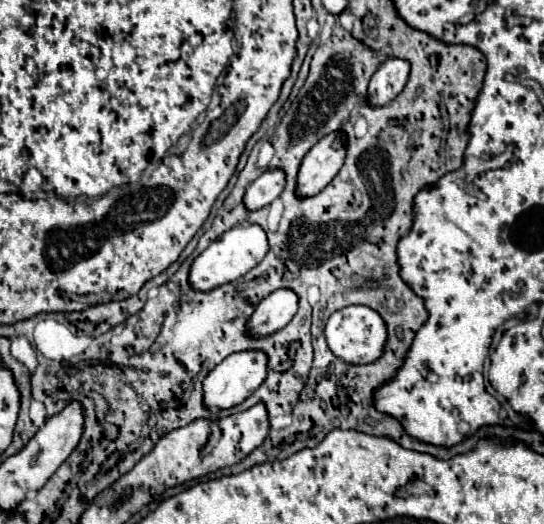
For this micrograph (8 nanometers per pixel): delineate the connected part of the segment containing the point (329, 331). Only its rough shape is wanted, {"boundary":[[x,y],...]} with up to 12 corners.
{"boundary":[[347,306],[325,324],[329,350],[347,364],[371,364],[387,344],[385,320]]}

